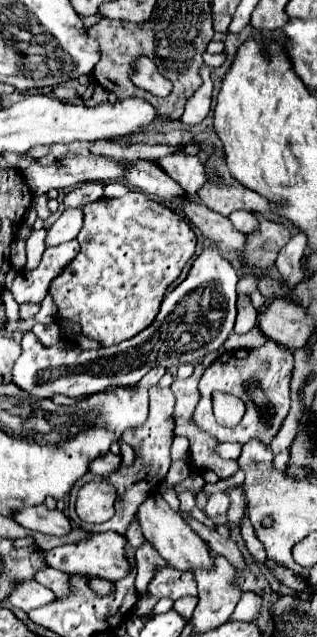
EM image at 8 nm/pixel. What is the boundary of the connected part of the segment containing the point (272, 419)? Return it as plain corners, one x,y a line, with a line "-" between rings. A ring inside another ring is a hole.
267,341
257,349
237,349
237,351
227,351
219,355
217,361
211,363
201,377
201,383
199,383
201,399
193,413
195,425
205,433
209,433
211,437
215,437
219,443
239,443
243,447
247,441
257,439
257,441
263,441
265,445
271,445
271,441
279,433
289,413
291,373
293,373
293,351
283,349
283,345
275,345
275,341
-
215,391
231,393
243,399
247,411
243,421
237,427
227,429
215,421
211,411
211,395

